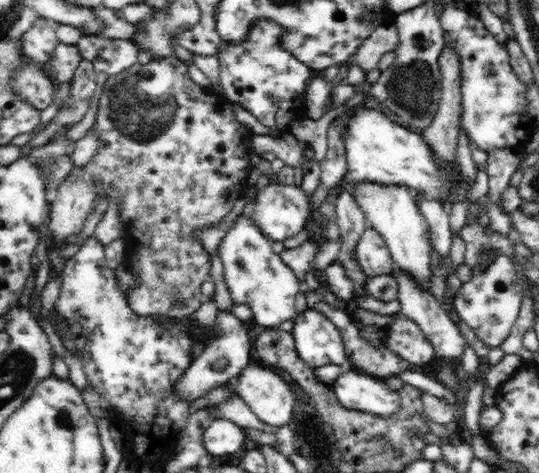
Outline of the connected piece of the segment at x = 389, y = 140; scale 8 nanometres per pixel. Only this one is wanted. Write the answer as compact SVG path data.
M358 106L348 117L341 132L344 134L344 148L347 160L347 173L343 180L347 184L357 184L364 181L379 182L380 184L405 185L419 189L421 193L431 195L429 199L443 201L443 203L457 203L465 199L469 187L459 179L457 187L453 181L447 179L443 171L439 171L439 161L434 156L434 150L423 141L421 135L411 133L411 130L399 127L398 123L391 123L387 113L375 108Z

